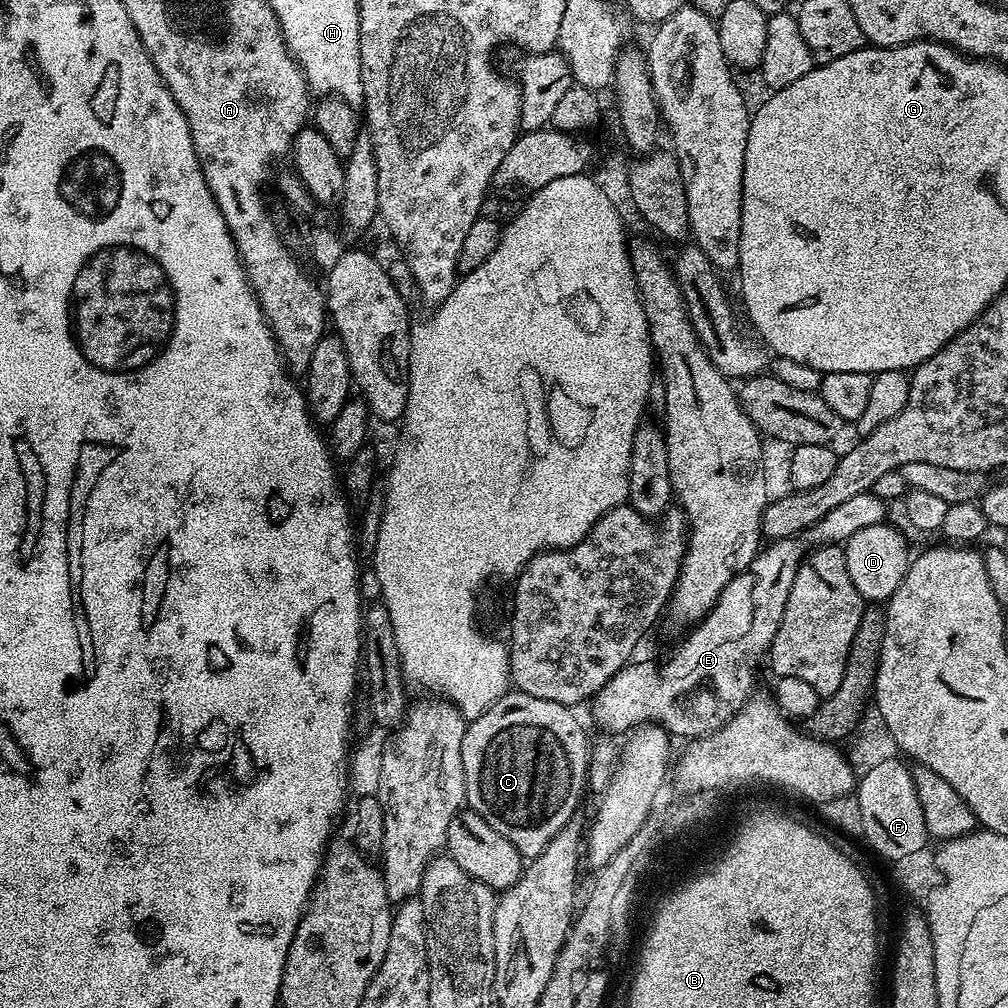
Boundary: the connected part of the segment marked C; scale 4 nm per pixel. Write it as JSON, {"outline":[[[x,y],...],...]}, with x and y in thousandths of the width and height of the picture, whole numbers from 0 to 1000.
{"outline":[[[505,685],[498,692],[491,694],[476,711],[463,719],[461,731],[458,732],[458,761],[461,764],[463,801],[474,807],[490,823],[494,823],[499,831],[505,832],[520,851],[531,851],[534,847],[538,847],[538,843],[542,843],[542,839],[550,829],[572,809],[571,801],[575,798],[575,789],[581,786],[585,741],[583,742],[583,730],[569,706],[566,701],[556,699],[554,696],[539,695],[538,692],[530,692],[526,688]]]}

